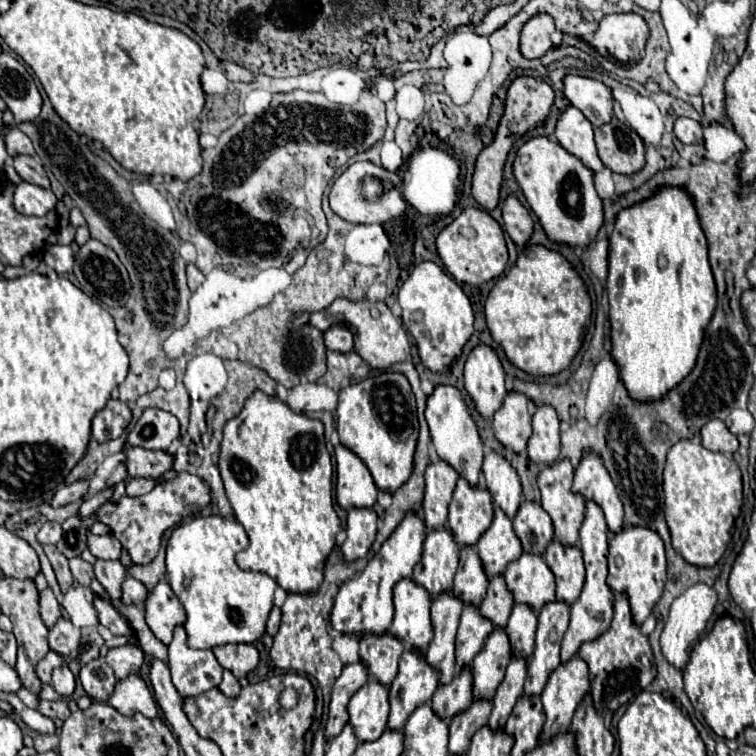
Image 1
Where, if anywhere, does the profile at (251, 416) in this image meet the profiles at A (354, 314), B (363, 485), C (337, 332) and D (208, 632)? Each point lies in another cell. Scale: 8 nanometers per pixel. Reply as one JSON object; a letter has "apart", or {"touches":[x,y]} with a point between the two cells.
{"A":"apart","B":{"touches":[333,488]},"C":"apart","D":{"touches":[244,549]}}

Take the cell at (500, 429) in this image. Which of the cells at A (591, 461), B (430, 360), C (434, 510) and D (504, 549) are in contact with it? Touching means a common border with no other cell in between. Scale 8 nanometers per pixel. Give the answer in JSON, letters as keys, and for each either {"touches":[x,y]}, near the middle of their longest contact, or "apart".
{"A":"apart","B":"apart","C":"apart","D":"apart"}

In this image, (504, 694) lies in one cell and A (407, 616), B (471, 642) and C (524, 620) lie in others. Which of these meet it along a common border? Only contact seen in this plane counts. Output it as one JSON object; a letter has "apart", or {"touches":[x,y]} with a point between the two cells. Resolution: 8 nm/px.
{"A":"apart","B":"apart","C":{"touches":[520,655]}}

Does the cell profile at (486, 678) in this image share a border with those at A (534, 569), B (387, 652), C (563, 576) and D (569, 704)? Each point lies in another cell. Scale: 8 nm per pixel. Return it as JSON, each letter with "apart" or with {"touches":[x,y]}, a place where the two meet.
{"A":"apart","B":"apart","C":"apart","D":"apart"}

